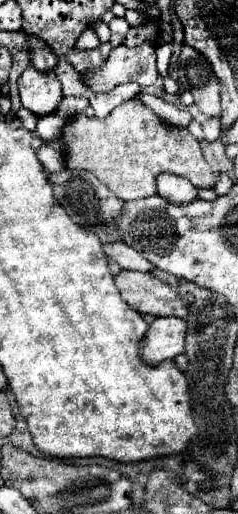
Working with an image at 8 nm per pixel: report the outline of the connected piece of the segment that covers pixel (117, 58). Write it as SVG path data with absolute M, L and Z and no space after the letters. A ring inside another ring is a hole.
M143 42L137 48L117 46L111 50L105 66L93 74L85 74L85 82L97 90L107 92L123 82L137 82L151 86L159 78L155 66L155 42Z

